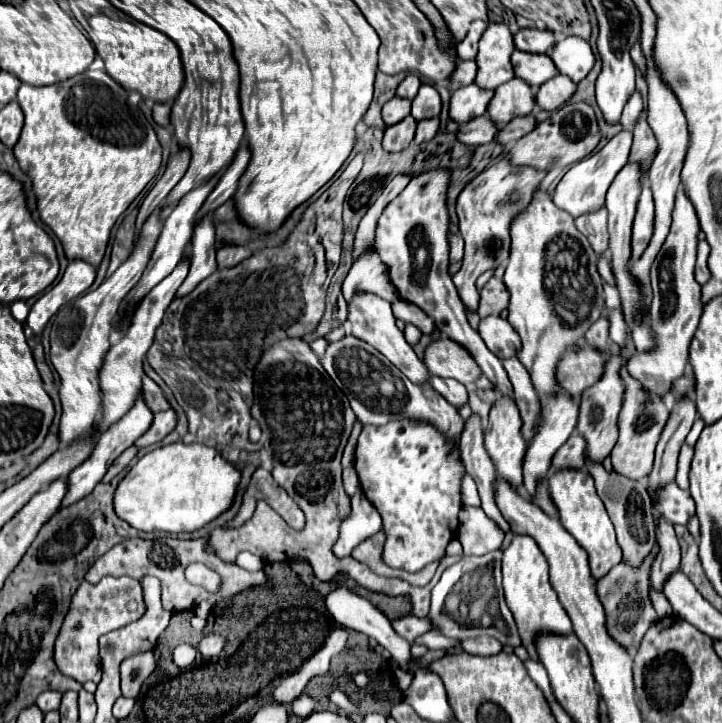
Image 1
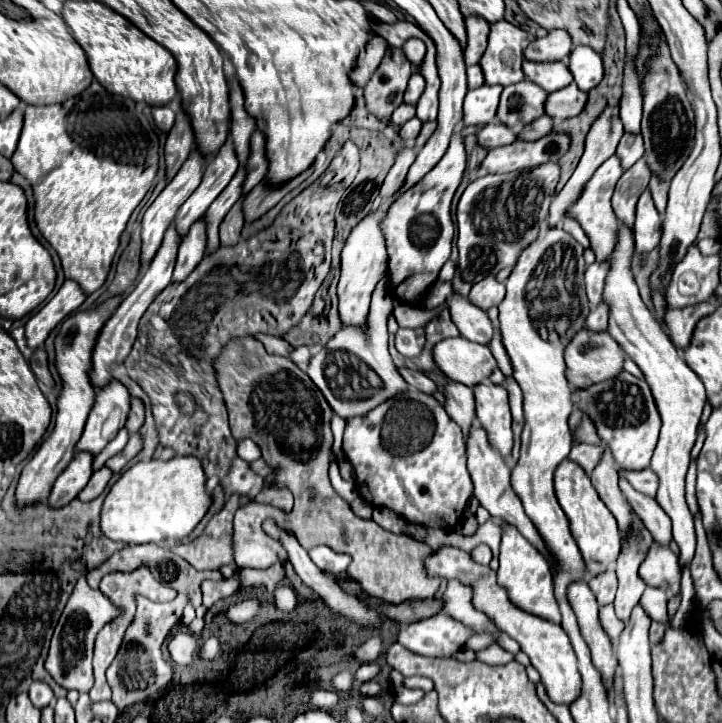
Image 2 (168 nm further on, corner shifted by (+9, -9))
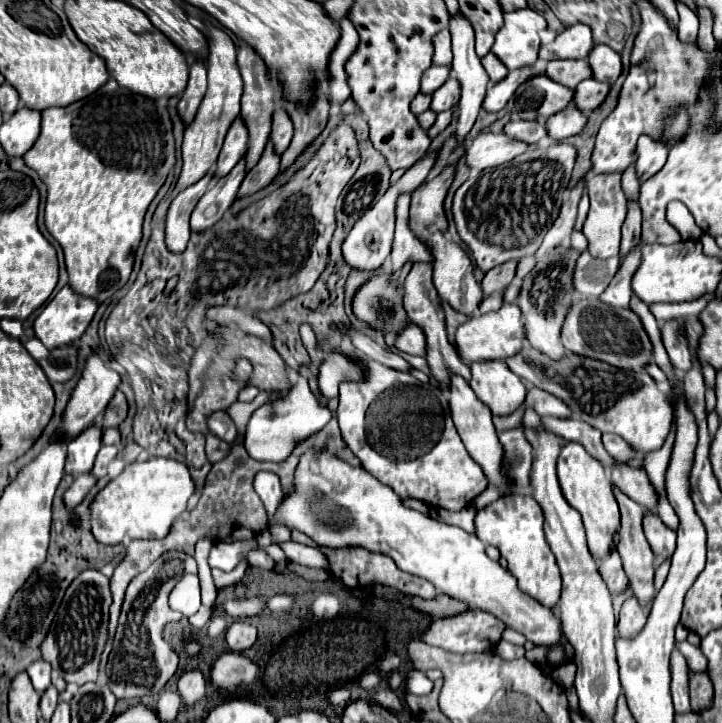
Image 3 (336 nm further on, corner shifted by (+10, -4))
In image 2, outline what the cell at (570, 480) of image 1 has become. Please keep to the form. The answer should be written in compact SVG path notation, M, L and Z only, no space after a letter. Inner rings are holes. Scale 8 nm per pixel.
M564 459L554 473L554 491L556 491L556 499L562 511L566 513L570 533L580 549L588 575L596 577L604 573L608 565L616 561L618 549L620 549L620 535L618 535L618 525L616 525L614 515L602 503L602 499L598 497L598 493L594 491L590 483L590 477L582 471L582 467L574 465L568 459Z

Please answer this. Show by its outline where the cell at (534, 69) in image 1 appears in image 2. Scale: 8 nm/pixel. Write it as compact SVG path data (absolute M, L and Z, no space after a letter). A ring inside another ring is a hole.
M524 61L522 63L522 71L526 75L528 81L536 83L538 87L542 87L546 93L552 93L552 91L558 91L566 85L572 83L572 77L570 77L570 71L566 69L566 63L558 63L558 61L552 61L552 63L532 63L532 61Z

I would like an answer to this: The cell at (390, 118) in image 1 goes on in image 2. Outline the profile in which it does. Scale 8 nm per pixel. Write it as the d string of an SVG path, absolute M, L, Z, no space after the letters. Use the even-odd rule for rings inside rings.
M402 103L398 109L394 109L390 121L392 121L394 125L404 125L404 123L406 123L408 119L412 119L412 117L414 117L414 105Z

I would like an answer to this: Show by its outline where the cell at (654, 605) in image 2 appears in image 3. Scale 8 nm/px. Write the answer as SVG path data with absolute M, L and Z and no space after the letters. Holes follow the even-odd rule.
M665 558L657 564L657 570L655 570L655 588L657 590L663 586L663 582L667 578L667 572L669 572L669 558Z

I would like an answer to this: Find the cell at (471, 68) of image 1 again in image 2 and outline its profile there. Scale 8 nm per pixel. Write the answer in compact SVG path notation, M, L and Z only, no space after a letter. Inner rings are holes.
M478 65L468 67L466 73L468 73L468 89L474 89L474 87L484 85L484 81L482 81L482 69Z

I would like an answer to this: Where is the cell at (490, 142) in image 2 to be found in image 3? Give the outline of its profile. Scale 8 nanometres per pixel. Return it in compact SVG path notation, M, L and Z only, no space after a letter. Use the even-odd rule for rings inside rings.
M511 120L507 126L505 126L505 134L515 138L515 140L521 140L521 142L527 142L527 144L539 144L545 136L547 136L547 130L543 124L539 122L525 122L525 120Z

